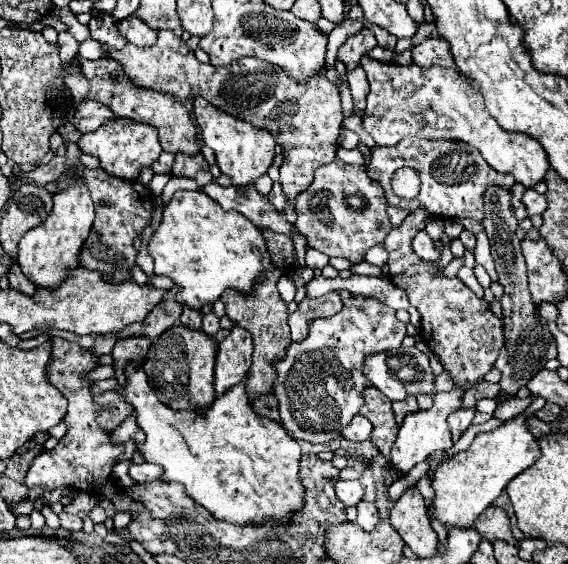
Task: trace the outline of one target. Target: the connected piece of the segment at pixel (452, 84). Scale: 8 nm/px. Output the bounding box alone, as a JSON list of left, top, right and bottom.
[360,55,548,189]

